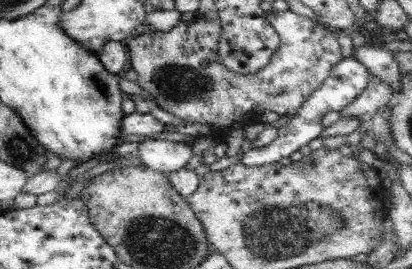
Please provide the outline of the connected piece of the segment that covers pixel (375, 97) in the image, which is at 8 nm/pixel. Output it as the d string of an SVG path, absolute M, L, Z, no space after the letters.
M369 72L367 87L352 101L339 111L340 118L359 118L361 125L368 127L371 117L377 113L379 107L388 105L390 97L393 95L393 90L389 84L379 80L375 74Z

